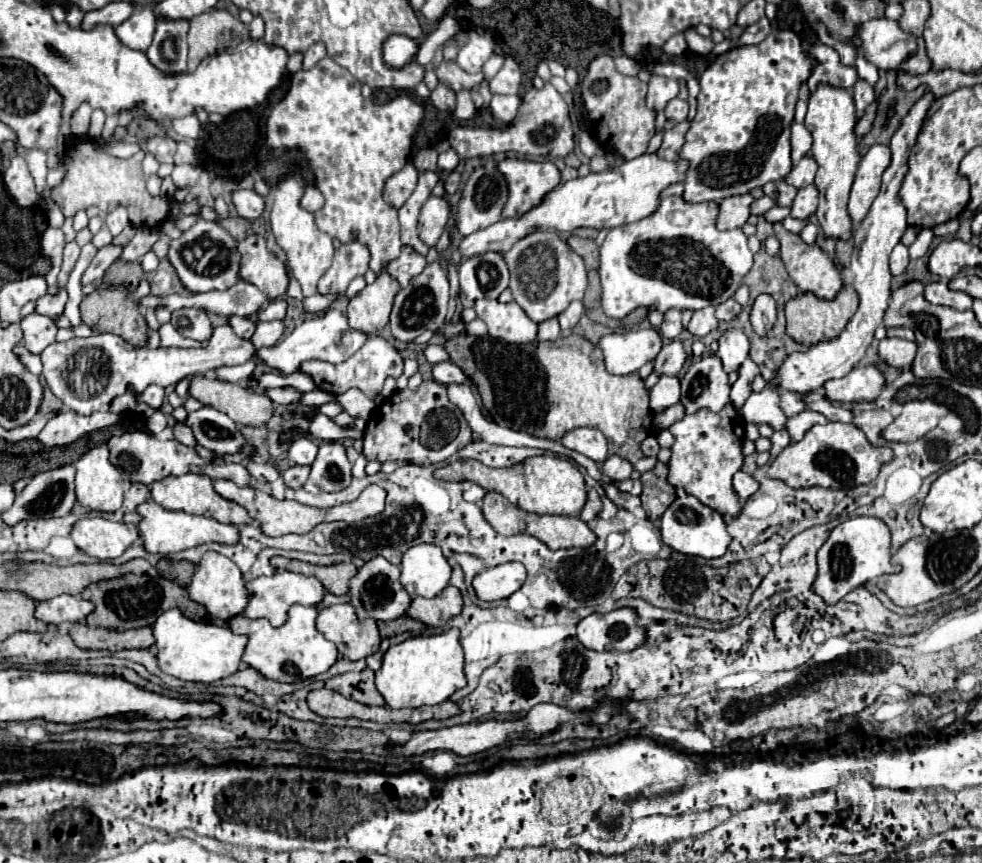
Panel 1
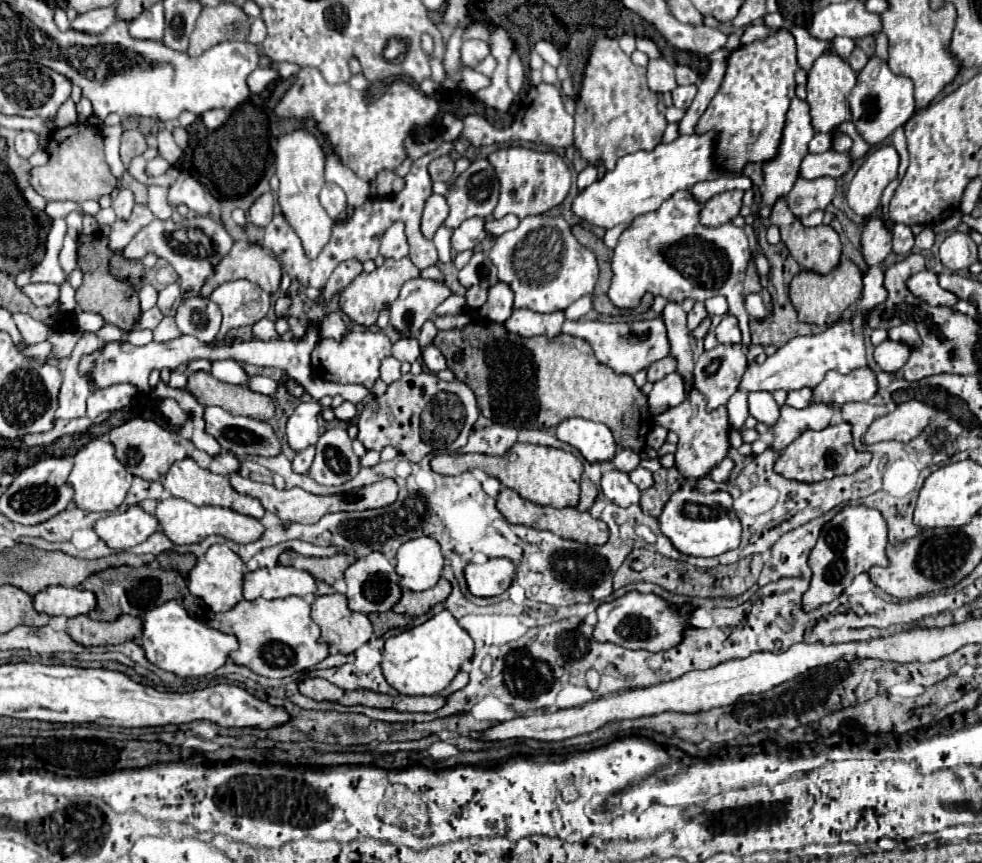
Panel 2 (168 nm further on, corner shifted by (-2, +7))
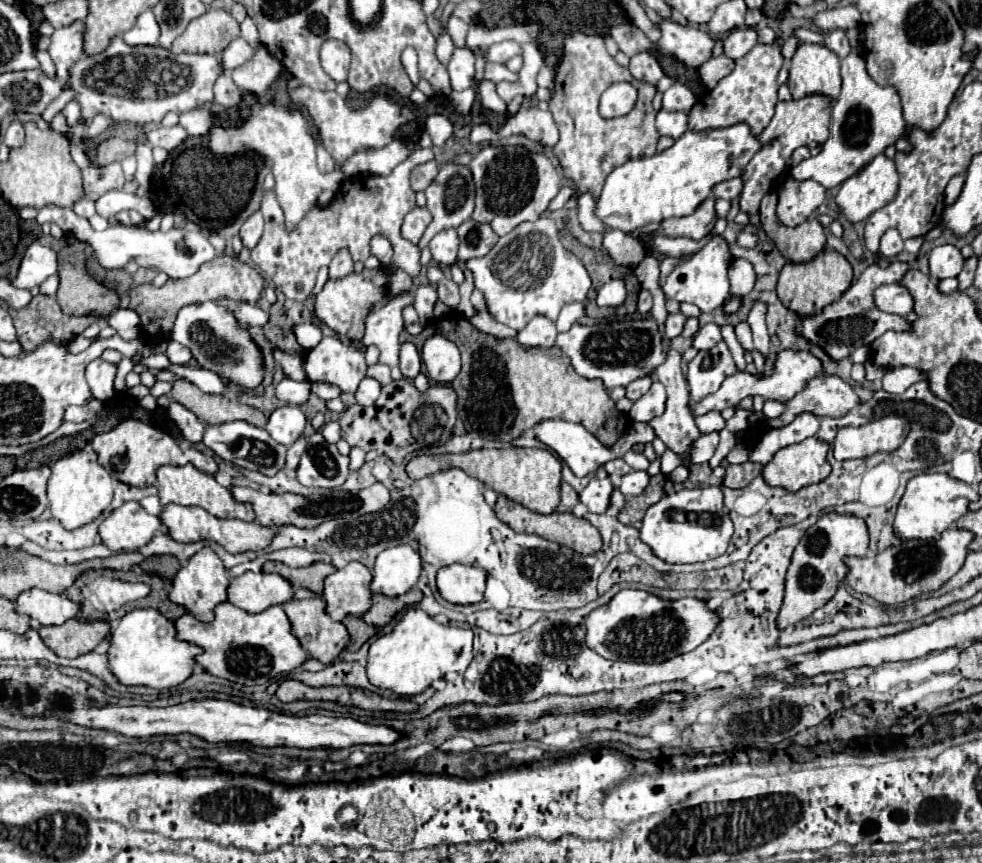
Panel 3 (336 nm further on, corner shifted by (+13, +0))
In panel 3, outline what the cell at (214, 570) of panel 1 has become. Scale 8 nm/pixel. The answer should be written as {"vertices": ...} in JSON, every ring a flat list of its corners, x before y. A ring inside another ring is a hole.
{"vertices":[[202,547,190,561,176,573,172,591,170,591,170,601,182,605,188,613,192,613,200,621,212,621,214,619,214,607,218,603,226,601,226,589,228,589,228,573,222,563,222,559,210,549]]}

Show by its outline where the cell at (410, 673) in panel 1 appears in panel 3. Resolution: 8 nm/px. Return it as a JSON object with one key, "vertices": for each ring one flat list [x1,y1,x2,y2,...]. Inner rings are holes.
{"vertices":[[410,607,394,629,376,641,372,641,368,651,368,679,374,687,390,689,396,695,418,695,432,681,444,677,448,671,464,673,472,661,472,629,440,625,422,609]]}

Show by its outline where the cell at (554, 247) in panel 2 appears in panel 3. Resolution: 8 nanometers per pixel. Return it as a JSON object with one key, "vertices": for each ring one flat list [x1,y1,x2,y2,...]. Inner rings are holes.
{"vertices":[[550,217,518,225,514,231,500,237,488,255,470,259,466,267,474,273,476,289,484,293,492,319,516,331,524,329,536,315,556,321,566,303,586,301,592,287,586,267,574,253,564,249,558,239,558,229]]}

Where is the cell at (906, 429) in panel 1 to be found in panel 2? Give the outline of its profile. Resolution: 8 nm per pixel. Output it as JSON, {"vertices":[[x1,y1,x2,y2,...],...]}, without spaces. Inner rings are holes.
{"vertices":[[909,400,905,404,899,404,895,412,877,418,867,434,863,436,865,444,875,444,883,440,899,440,899,442,909,442,917,438,923,428,935,420,937,410,921,400]]}

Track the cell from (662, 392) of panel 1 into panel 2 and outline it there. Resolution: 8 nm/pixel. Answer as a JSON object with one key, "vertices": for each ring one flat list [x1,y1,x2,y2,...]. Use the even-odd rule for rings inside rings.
{"vertices":[[673,372,653,384,653,390,649,394,649,410,651,410,651,414,657,416,669,408,679,406,683,400,685,400,683,378,677,372]]}

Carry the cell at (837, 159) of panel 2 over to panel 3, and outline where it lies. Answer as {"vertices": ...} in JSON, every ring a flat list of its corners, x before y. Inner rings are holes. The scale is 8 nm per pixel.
{"vertices":[[852,49,842,59,842,93,832,107,830,141,826,141,818,155,802,161,790,169,790,175,798,181,814,179,826,189,842,185,848,177,860,173,876,155,898,139,908,139,910,125,902,117,900,97,894,87,880,87,870,79,864,67,864,57,858,49]]}

